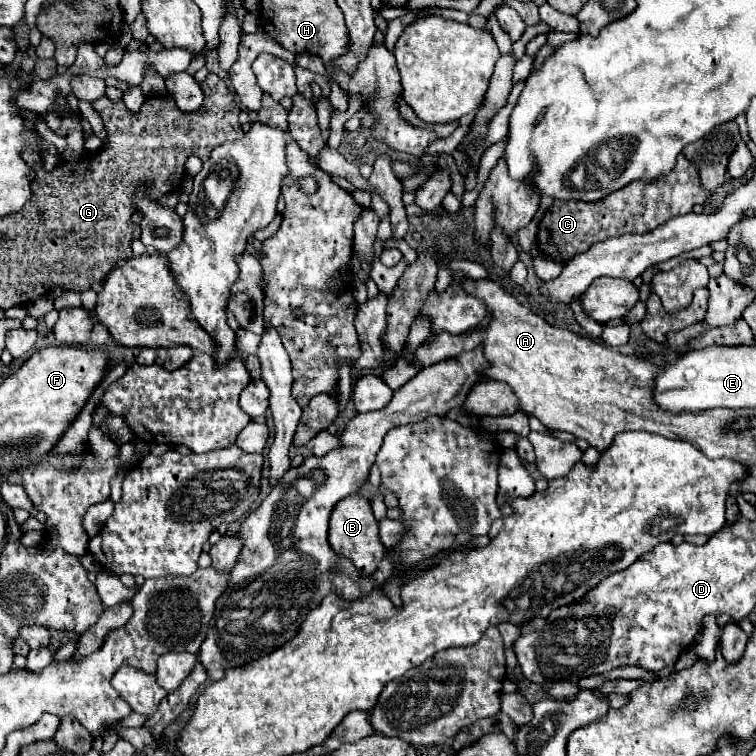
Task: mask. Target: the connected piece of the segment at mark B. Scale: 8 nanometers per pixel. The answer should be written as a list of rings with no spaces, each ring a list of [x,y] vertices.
[[[352,494],[336,504],[336,508],[332,510],[332,516],[330,516],[328,542],[338,556],[348,558],[356,566],[360,576],[370,576],[376,572],[380,560],[384,558],[384,546],[378,536],[378,522],[372,514],[370,502],[364,496]]]

